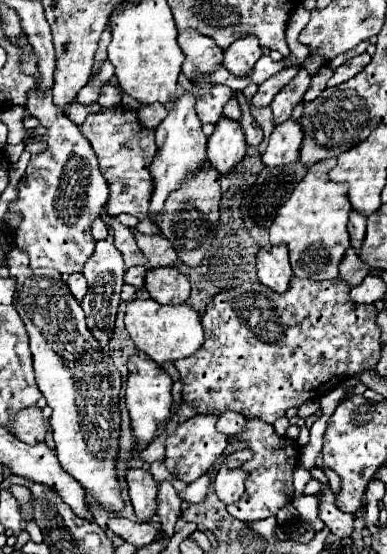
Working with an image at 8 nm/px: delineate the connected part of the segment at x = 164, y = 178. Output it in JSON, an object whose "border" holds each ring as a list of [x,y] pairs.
{"border":[[[185,91],[177,101],[173,111],[169,111],[169,115],[159,123],[157,127],[157,155],[155,161],[151,165],[151,175],[155,179],[155,187],[153,187],[153,197],[151,197],[151,207],[149,207],[149,217],[157,215],[163,205],[165,199],[171,191],[179,189],[179,185],[183,181],[187,181],[205,161],[205,149],[207,149],[207,137],[201,131],[201,121],[195,115],[195,101],[199,99],[199,93],[191,93]]]}

